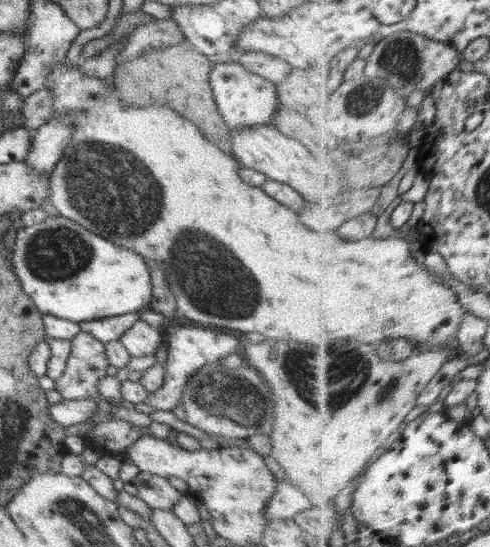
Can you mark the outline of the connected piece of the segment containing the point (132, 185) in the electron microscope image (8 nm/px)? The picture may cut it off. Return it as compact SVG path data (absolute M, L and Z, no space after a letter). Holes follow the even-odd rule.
M64 58L58 62L52 71L48 74L46 86L53 92L54 107L53 117L62 117L71 115L76 128L69 146L66 146L61 160L55 165L51 172L50 182L48 182L50 200L49 202L61 214L61 217L68 218L73 222L83 226L85 230L91 231L91 234L97 234L115 246L131 249L135 254L141 254L143 262L147 268L157 262L161 264L161 270L165 270L165 278L169 283L169 288L175 296L177 312L183 318L197 320L197 326L204 328L231 328L231 330L241 330L241 332L255 332L265 336L267 339L286 340L305 343L311 346L331 345L333 343L343 343L348 340L357 340L361 343L382 344L391 342L396 338L408 338L417 343L420 349L435 349L450 345L451 348L460 347L459 330L463 324L465 309L459 302L457 290L443 282L441 276L433 274L427 266L419 264L412 257L414 241L403 238L377 239L367 238L363 241L347 241L339 236L339 232L313 232L307 226L303 226L299 220L298 214L294 210L289 210L277 200L268 196L257 186L251 186L240 177L240 164L234 159L231 153L223 152L212 142L209 142L204 134L189 119L181 116L175 110L171 110L167 105L154 105L147 107L137 107L126 104L116 97L115 89L110 88L111 78L89 78L82 74L78 69L77 62ZM163 192L163 208L161 208L161 222L173 224L169 228L159 228L159 200Z

